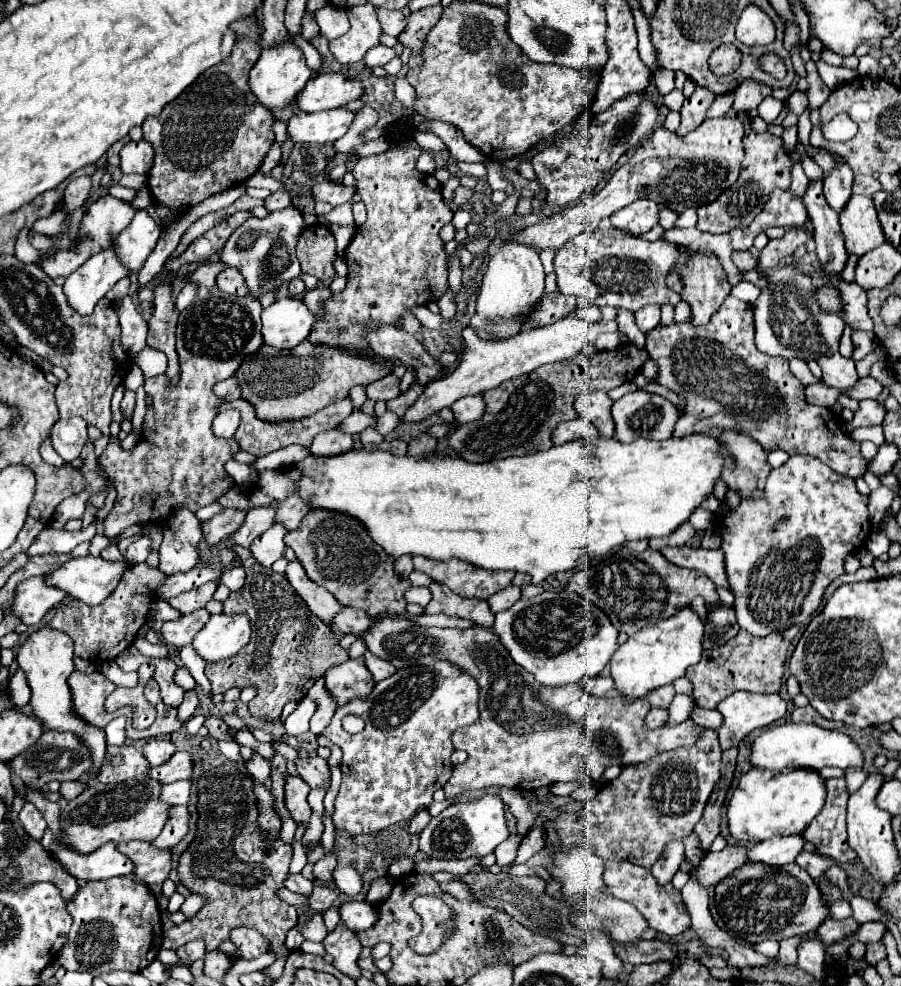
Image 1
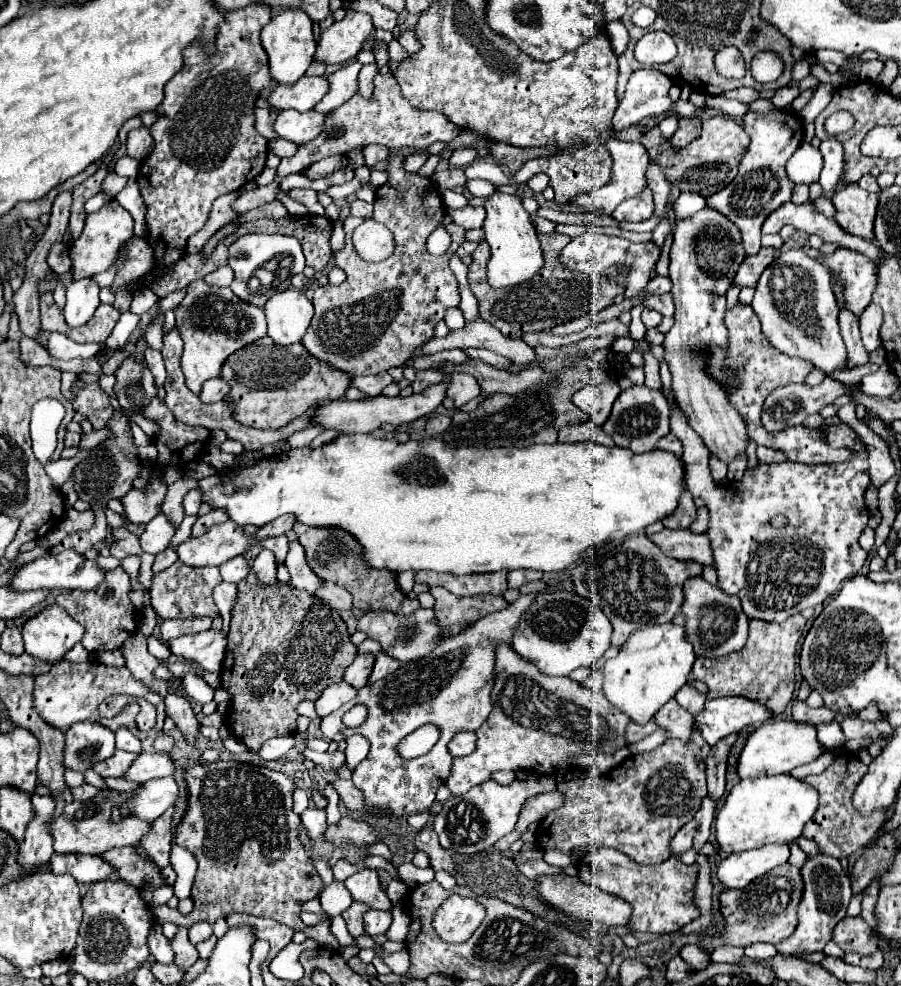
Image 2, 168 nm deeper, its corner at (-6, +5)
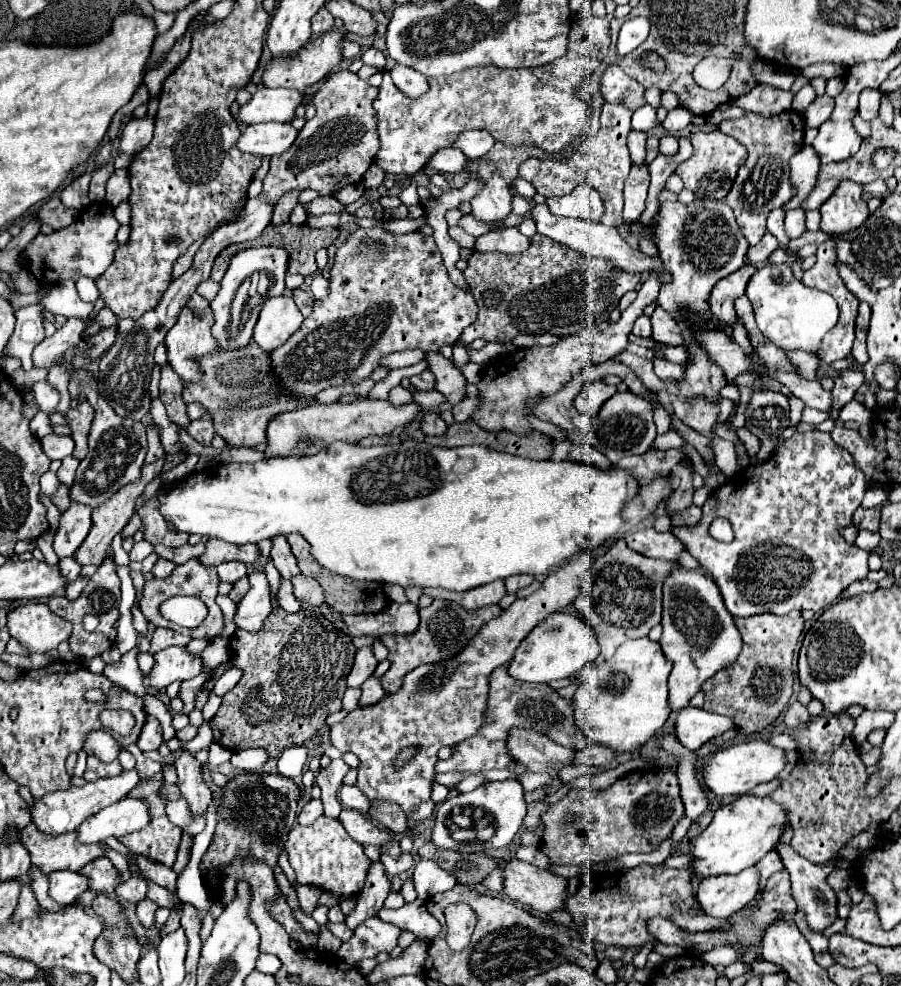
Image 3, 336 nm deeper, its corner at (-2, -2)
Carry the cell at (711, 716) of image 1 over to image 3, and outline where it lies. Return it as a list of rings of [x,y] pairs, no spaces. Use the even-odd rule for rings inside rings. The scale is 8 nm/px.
[[[675,565],[663,581],[663,635],[659,639],[663,653],[673,661],[669,675],[669,705],[673,711],[687,707],[689,699],[701,689],[703,681],[725,665],[733,663],[741,651],[741,635],[727,611],[719,587],[711,575],[699,569]]]

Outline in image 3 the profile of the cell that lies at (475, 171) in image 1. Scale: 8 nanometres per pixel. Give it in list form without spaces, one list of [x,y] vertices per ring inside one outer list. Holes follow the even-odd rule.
[[[449,147],[449,149],[437,151],[427,161],[427,167],[437,169],[441,173],[461,173],[465,165],[467,165],[467,157],[457,147]]]

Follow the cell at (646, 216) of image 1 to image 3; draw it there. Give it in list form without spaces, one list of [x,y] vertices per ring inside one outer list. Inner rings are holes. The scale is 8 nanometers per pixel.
[[[647,165],[643,167],[633,167],[631,173],[625,179],[625,209],[623,217],[625,221],[637,221],[645,209],[645,199],[647,199],[647,187],[649,187],[649,171]]]

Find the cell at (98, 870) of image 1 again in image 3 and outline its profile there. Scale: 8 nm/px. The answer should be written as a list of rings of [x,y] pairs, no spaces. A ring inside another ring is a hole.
[[[55,871],[49,875],[49,897],[59,905],[71,905],[75,899],[87,891],[87,877],[73,871]]]

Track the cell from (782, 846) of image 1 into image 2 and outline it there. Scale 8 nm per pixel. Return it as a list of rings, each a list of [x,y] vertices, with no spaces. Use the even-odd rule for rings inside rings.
[[[767,844],[749,852],[729,854],[717,868],[719,880],[725,888],[745,888],[751,880],[763,876],[775,866],[789,860],[789,844]]]

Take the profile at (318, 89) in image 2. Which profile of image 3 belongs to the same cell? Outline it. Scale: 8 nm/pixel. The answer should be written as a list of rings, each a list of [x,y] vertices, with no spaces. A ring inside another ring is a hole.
[[[257,89],[255,95],[241,105],[235,121],[241,125],[267,123],[267,121],[291,121],[281,119],[281,115],[293,115],[301,103],[301,93],[293,89]]]

